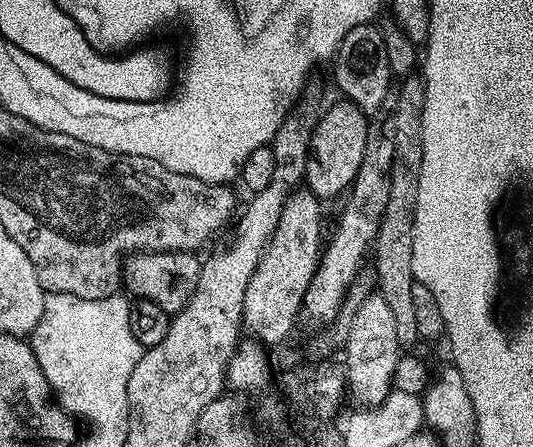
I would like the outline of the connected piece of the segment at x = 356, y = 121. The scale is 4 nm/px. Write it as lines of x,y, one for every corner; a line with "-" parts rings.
331,102
327,106
310,139
312,161
306,164
304,183
322,201
327,201
326,199
332,198
333,195
341,196
353,184
360,165
368,157
366,134
370,125
367,112
361,111
355,103
341,102
334,104

